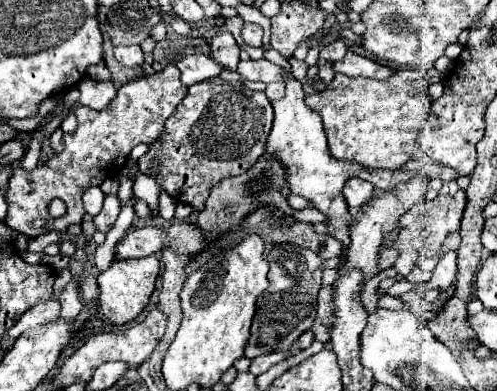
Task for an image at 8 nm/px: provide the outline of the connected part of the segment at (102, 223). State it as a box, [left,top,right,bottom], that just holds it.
[93,195,121,233]

